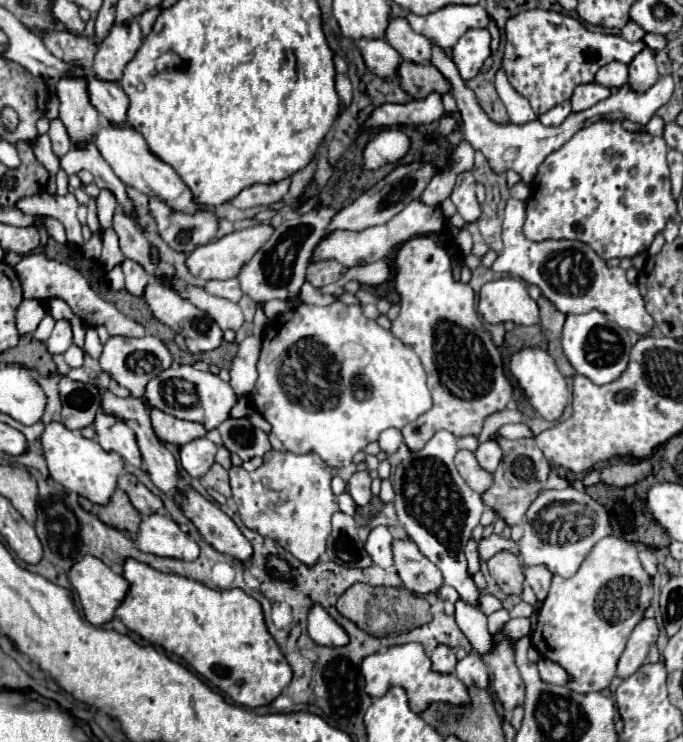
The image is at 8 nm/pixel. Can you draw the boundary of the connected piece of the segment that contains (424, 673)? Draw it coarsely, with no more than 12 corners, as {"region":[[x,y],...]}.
{"region":[[420,643],[394,645],[362,661],[366,693],[408,691],[410,709],[464,705],[456,675],[432,671]]}

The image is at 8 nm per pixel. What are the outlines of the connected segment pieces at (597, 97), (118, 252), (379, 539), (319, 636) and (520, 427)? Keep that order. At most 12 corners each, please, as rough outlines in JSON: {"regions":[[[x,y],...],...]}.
{"regions":[[[598,83],[578,85],[572,111],[584,111],[608,97]],[[114,229],[102,237],[100,265],[110,271],[126,261]],[[388,527],[368,535],[366,551],[382,569],[394,565]],[[318,603],[308,611],[316,645],[344,647],[348,633]],[[524,423],[504,425],[492,437],[520,439],[532,431]]]}

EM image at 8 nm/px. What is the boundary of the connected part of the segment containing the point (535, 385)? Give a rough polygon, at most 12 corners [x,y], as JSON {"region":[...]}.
{"region":[[524,347],[510,371],[530,405],[556,421],[570,403],[554,359]]}

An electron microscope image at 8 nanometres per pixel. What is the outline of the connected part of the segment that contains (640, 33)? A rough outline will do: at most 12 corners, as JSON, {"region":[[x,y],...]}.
{"region":[[634,21],[622,27],[626,41],[640,41],[646,31]]}

